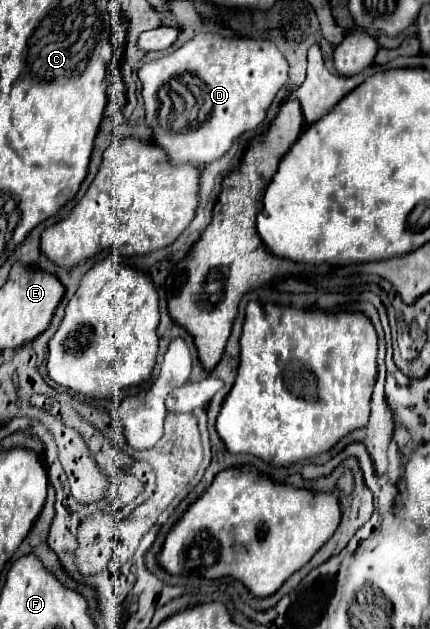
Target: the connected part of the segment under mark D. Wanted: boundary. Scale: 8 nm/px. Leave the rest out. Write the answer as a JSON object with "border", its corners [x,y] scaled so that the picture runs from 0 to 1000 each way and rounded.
{"border":[[[460,52],[405,84],[330,103],[321,126],[330,129],[340,196],[353,205],[358,224],[386,240],[391,256],[470,266],[516,250],[553,215],[595,205],[619,189],[637,151],[670,126],[670,100],[633,65],[572,59],[526,62],[498,52]]]}

